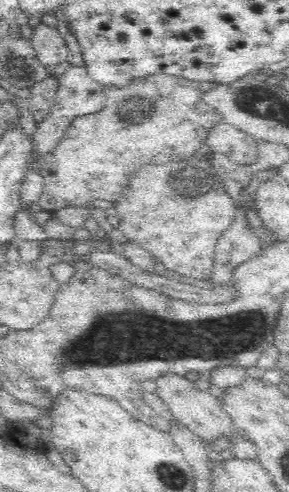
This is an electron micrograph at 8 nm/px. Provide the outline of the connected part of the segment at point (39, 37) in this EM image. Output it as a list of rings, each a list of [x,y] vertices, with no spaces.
[[[39,22],[33,29],[30,39],[36,56],[48,68],[67,60],[67,44],[55,25]]]

